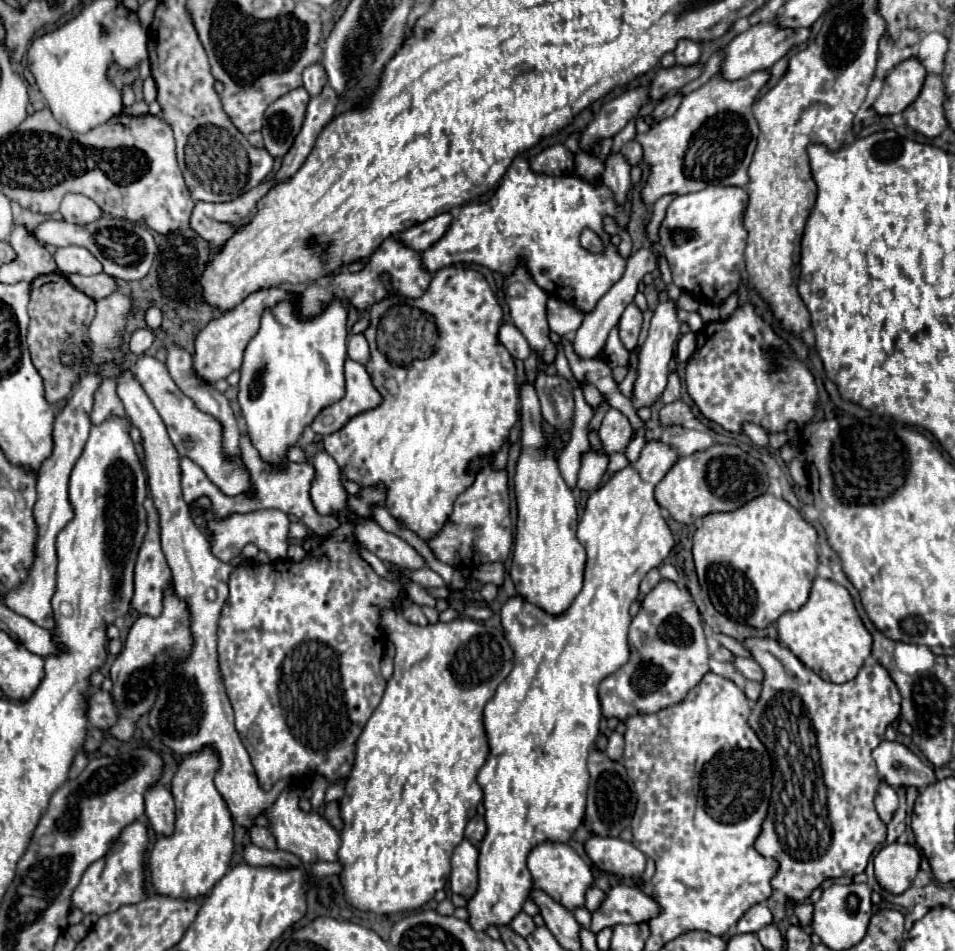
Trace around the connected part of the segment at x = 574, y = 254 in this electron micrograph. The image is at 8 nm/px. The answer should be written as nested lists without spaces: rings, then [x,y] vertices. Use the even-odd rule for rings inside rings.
[[[516,156],[494,196],[488,202],[466,204],[446,234],[422,252],[422,264],[430,272],[436,272],[458,262],[472,262],[496,270],[504,278],[524,264],[532,280],[548,296],[588,314],[626,270],[626,260],[610,242],[610,234],[604,232],[604,218],[610,216],[620,228],[626,228],[630,206],[630,192],[626,202],[618,204],[612,190],[604,186],[602,180],[588,182],[576,174],[536,174],[524,156]],[[584,228],[594,230],[604,240],[606,250],[602,254],[592,254],[580,246],[578,238]]]

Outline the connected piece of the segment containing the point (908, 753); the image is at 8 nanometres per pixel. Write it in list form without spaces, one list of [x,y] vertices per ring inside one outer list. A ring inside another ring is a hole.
[[[882,740],[878,748],[872,750],[872,758],[876,760],[878,774],[892,788],[908,788],[908,786],[928,786],[936,782],[934,768],[926,766],[912,750],[908,750],[900,742]]]

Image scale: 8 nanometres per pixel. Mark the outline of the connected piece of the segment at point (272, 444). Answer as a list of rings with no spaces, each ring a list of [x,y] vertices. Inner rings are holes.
[[[340,300],[330,302],[324,312],[312,320],[300,320],[294,302],[280,302],[262,314],[260,330],[250,340],[244,354],[244,364],[240,368],[242,376],[238,384],[238,404],[246,420],[246,434],[264,462],[282,468],[288,450],[302,438],[304,428],[312,424],[322,408],[338,402],[344,396],[346,318],[348,310]]]

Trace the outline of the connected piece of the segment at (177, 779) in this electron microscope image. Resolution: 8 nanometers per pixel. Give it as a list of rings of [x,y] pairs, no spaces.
[[[204,746],[202,750],[184,756],[172,778],[176,830],[174,836],[158,836],[150,852],[152,884],[158,894],[172,898],[194,898],[208,894],[230,868],[234,854],[234,822],[222,794],[214,786],[214,776],[218,770],[220,758],[216,750],[212,746]]]

